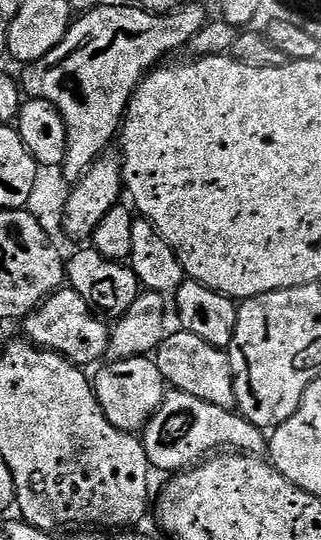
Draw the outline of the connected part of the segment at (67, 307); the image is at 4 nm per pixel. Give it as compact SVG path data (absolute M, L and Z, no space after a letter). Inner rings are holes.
M62 288L56 290L24 318L24 337L43 350L54 350L69 361L77 363L78 366L89 368L92 362L100 363L102 361L100 358L104 359L109 353L110 327L104 326L100 320L102 321L93 307L87 304L87 300L79 296L79 292Z

